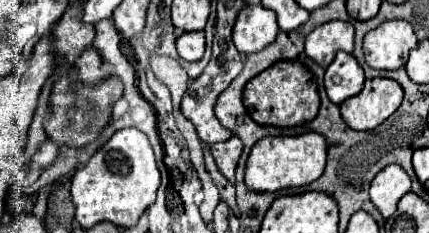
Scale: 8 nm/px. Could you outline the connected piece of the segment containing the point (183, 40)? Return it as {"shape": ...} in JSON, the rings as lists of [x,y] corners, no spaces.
{"shape":[[[203,31],[179,35],[177,37],[177,53],[185,61],[199,61],[205,53],[205,35],[203,35]]]}

